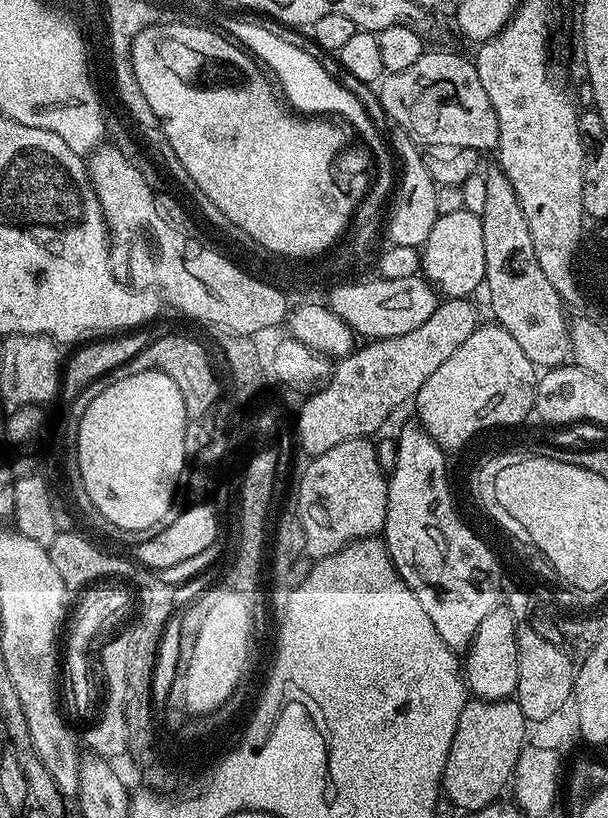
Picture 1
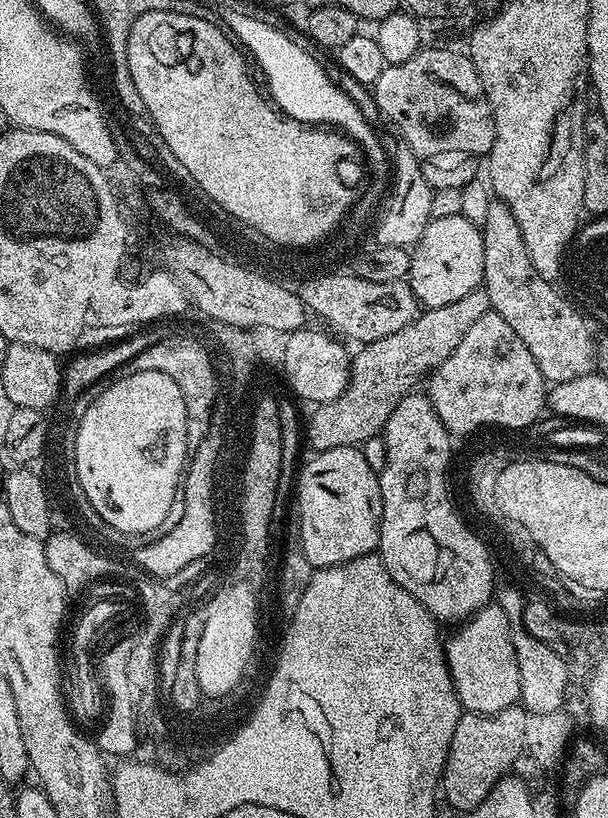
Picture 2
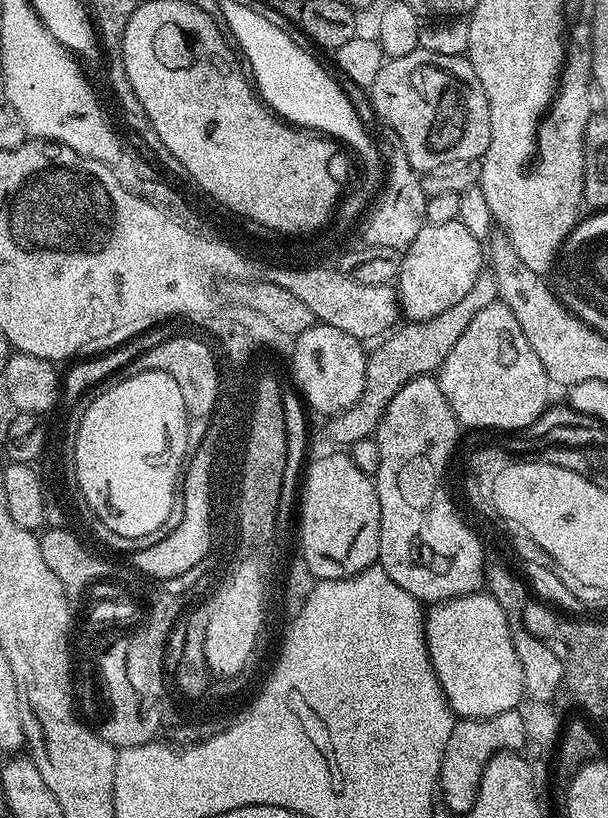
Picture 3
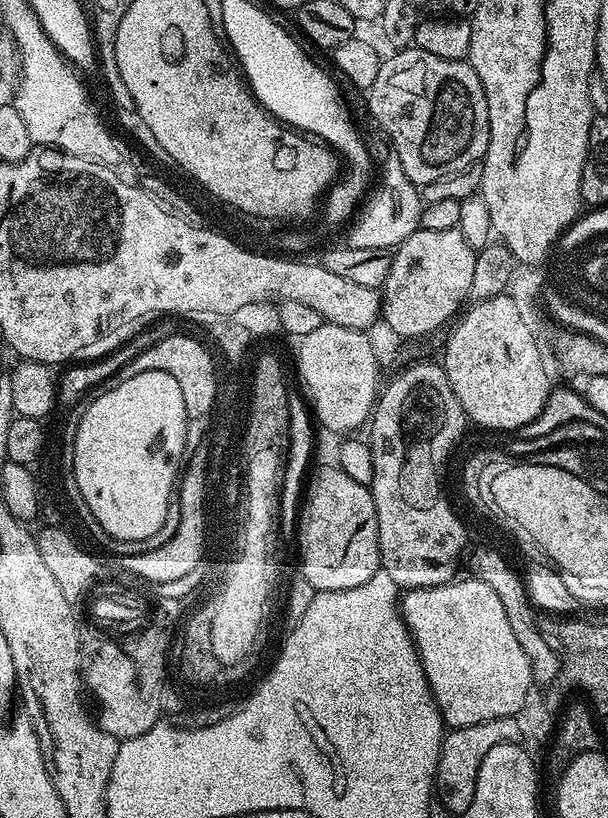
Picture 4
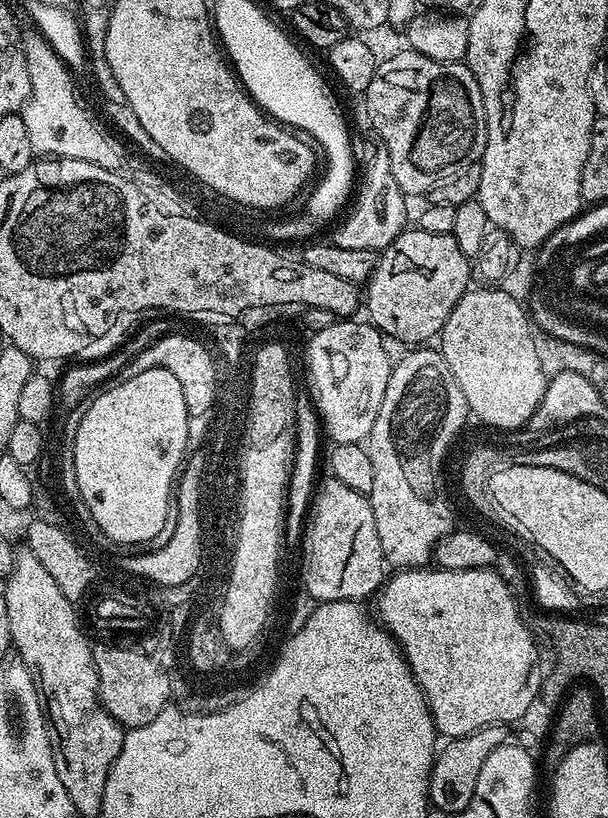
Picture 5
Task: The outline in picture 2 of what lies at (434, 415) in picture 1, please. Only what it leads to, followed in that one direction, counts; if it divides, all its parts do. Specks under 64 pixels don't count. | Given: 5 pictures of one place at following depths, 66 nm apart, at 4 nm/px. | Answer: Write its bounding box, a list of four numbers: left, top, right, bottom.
[426,310,546,430]

